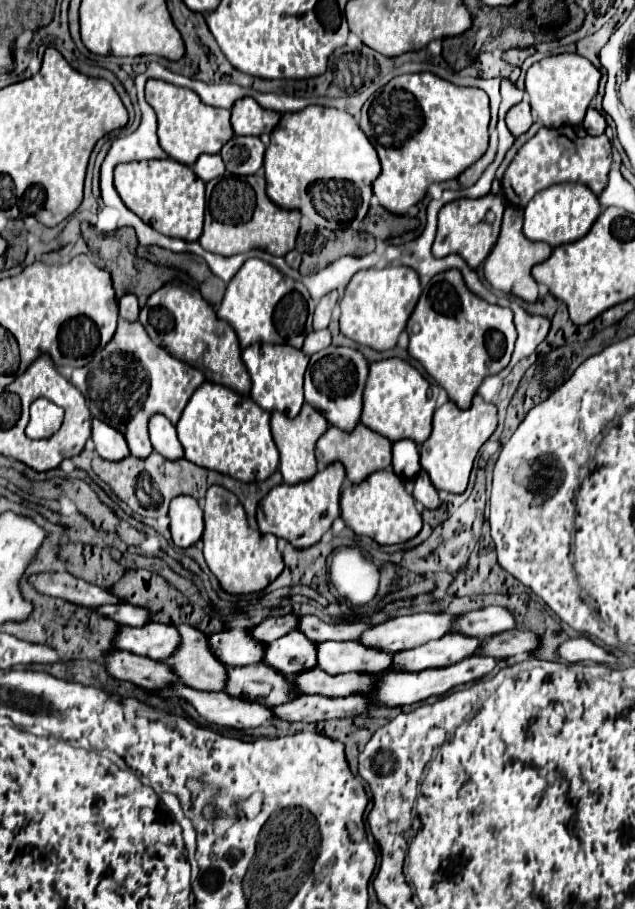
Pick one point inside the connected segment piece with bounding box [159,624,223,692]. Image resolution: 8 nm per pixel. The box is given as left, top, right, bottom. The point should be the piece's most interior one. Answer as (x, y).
(191, 663)

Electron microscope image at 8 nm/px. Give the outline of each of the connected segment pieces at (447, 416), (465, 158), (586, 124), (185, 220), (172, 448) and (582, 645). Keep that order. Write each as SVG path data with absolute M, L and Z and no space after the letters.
M479 394L473 398L469 410L459 410L451 402L445 402L441 408L437 408L433 414L433 432L419 446L421 466L429 474L431 484L437 490L445 490L451 494L465 492L473 460L495 428L497 428L497 408L493 404L487 404Z
M431 72L403 74L393 78L363 104L359 128L375 146L383 166L379 178L373 182L373 194L385 210L403 216L413 204L423 200L433 182L457 178L485 154L489 144L489 98L479 88L461 88Z
M589 108L587 114L585 114L585 120L583 120L583 128L585 128L587 134L591 134L591 136L603 134L605 128L607 128L603 114L601 114L599 110L595 110L595 108Z
M171 158L125 162L115 168L115 188L125 206L157 232L187 242L195 242L201 236L205 214L205 182L199 180L189 166L183 166Z
M155 414L149 420L149 438L151 438L153 450L163 458L167 460L183 458L183 446L177 440L175 426L163 414Z
M571 638L567 642L563 642L557 648L557 656L565 662L597 662L597 664L615 664L617 658L611 656L607 650L603 650L601 646L597 646L595 642L591 642L589 638Z

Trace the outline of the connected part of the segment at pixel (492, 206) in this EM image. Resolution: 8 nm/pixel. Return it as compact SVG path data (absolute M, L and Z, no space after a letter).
M487 194L483 198L461 198L455 202L449 202L439 212L439 226L437 226L437 238L433 242L433 256L443 258L449 254L459 254L473 270L483 264L483 260L493 250L497 238L499 238L499 226L503 216L503 200L495 194Z

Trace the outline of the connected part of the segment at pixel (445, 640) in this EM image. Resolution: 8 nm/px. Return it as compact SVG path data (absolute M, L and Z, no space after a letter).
M457 632L447 634L429 644L395 652L389 670L419 672L419 670L427 670L427 668L441 668L441 666L455 664L455 662L475 654L475 648L479 648L479 640L457 634Z

